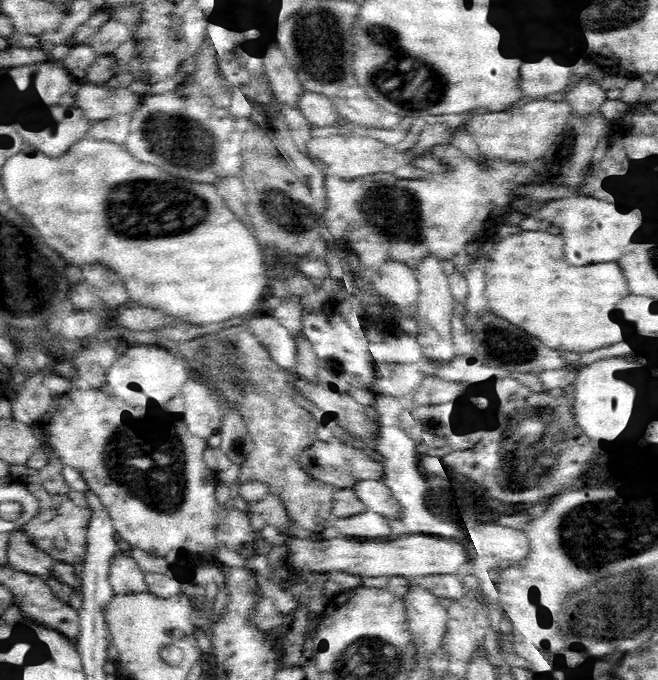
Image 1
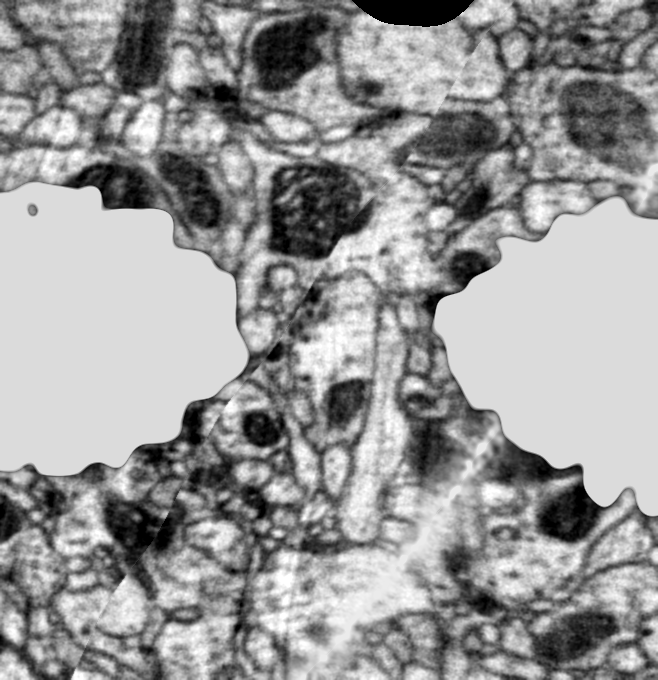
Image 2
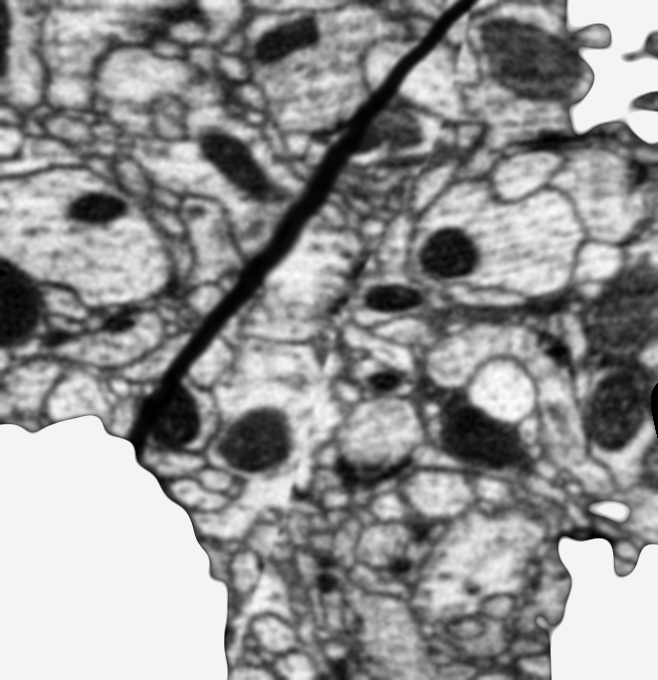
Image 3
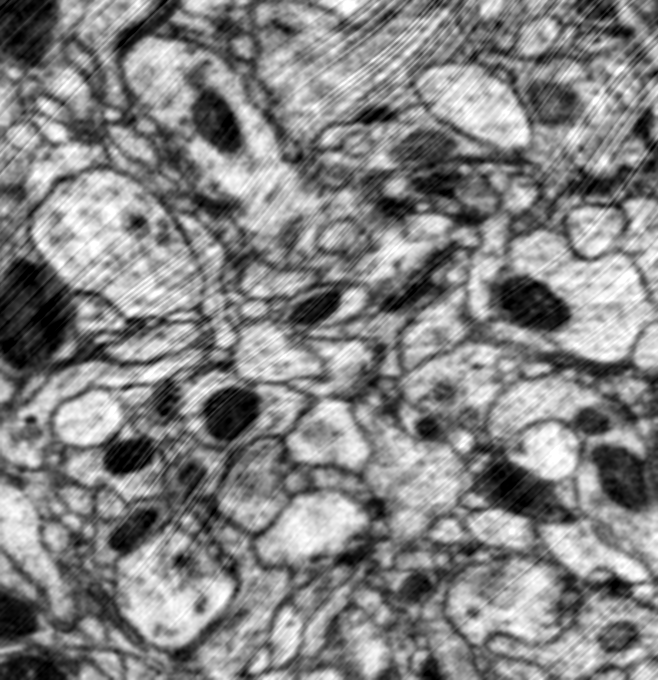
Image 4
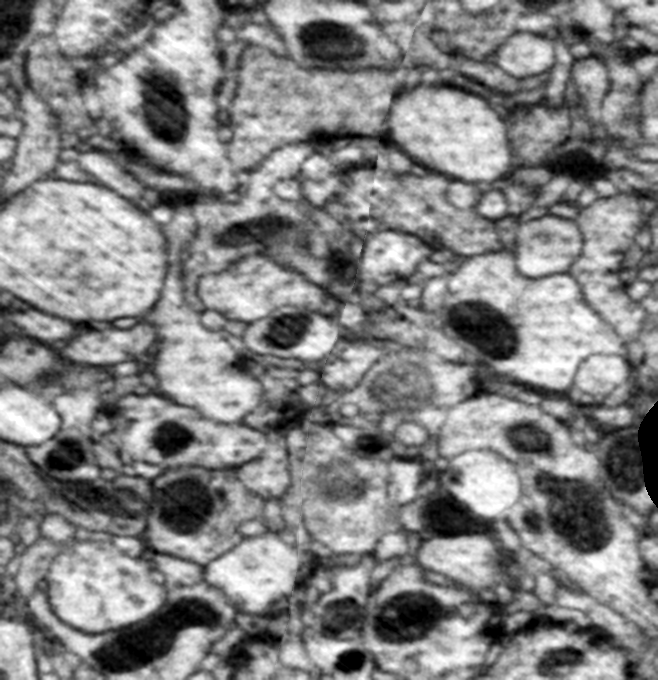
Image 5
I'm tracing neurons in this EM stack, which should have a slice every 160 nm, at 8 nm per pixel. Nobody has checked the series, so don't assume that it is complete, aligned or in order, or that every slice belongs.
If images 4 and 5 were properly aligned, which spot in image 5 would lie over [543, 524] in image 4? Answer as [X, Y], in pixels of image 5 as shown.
[482, 546]

